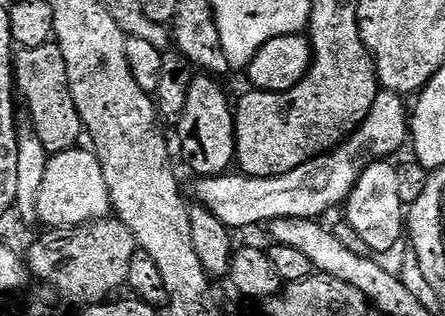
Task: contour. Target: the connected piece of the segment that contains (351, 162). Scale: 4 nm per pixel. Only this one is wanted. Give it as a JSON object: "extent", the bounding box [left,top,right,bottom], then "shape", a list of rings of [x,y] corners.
{"extent":[193,91,410,230],"shape":[[[379,91],[376,102],[372,102],[372,110],[368,110],[368,118],[364,118],[357,132],[334,151],[315,156],[304,162],[304,166],[296,166],[296,170],[288,170],[283,176],[203,176],[193,181],[194,196],[198,199],[195,201],[231,230],[250,228],[253,224],[266,226],[280,218],[318,220],[333,208],[341,209],[349,200],[367,158],[390,158],[405,144],[407,147],[410,121],[406,103],[397,92]]]}

